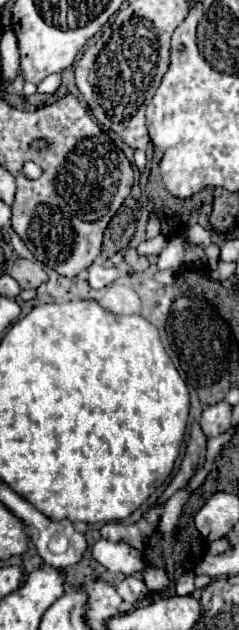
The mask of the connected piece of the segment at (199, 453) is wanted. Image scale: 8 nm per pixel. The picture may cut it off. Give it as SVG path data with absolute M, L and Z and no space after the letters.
M192 423L192 429L190 429L190 441L188 441L188 447L186 447L186 455L182 459L182 465L180 465L180 471L178 475L172 479L172 483L166 487L166 491L160 495L158 499L158 505L164 505L176 491L180 489L186 489L190 479L194 477L194 473L198 473L204 463L206 463L206 435L202 433L200 425L198 423Z

